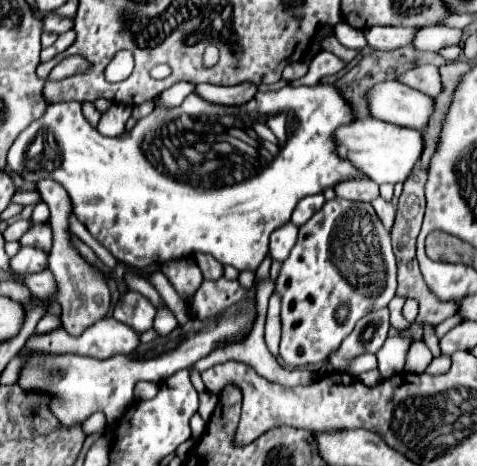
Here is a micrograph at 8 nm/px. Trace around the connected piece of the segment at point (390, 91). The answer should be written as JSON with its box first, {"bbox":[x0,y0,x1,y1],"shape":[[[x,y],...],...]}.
{"bbox":[369,80,435,130],"shape":[[[393,80],[371,88],[369,108],[373,118],[413,130],[425,130],[435,110],[435,98],[423,96],[423,92],[415,92],[407,88],[407,84]]]}

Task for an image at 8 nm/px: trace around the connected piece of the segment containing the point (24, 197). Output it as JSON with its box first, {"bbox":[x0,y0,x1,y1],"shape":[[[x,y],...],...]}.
{"bbox":[13,192,43,204],"shape":[[[17,192],[13,196],[13,202],[19,202],[19,204],[37,204],[37,202],[43,202],[43,198],[39,196],[39,192]]]}

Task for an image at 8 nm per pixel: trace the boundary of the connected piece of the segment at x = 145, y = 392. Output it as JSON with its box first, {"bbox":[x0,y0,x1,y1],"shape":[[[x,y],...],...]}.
{"bbox":[135,382,159,400],"shape":[[[139,382],[135,386],[135,400],[151,400],[157,394],[157,386],[159,384],[147,384],[147,382]]]}

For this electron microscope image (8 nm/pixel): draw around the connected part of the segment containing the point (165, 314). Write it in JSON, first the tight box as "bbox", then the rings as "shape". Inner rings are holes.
{"bbox":[155,308,177,336],"shape":[[[159,308],[157,310],[157,320],[155,320],[155,331],[159,336],[167,336],[177,328],[177,320],[171,314],[171,310],[167,308]]]}

